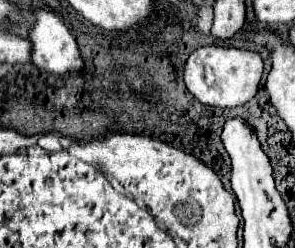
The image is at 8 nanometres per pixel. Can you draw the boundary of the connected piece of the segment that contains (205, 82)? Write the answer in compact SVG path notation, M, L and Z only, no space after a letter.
M207 45L195 49L185 65L185 85L189 93L203 105L231 109L251 101L259 89L263 75L263 61L261 55L247 49L235 47L217 47Z

